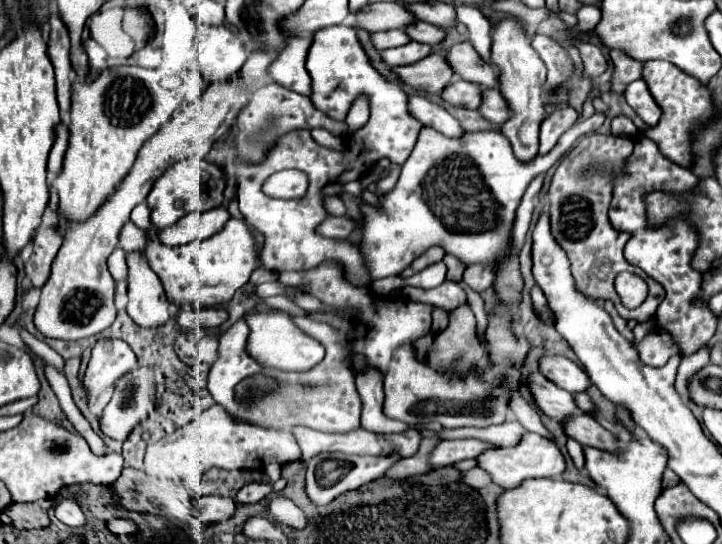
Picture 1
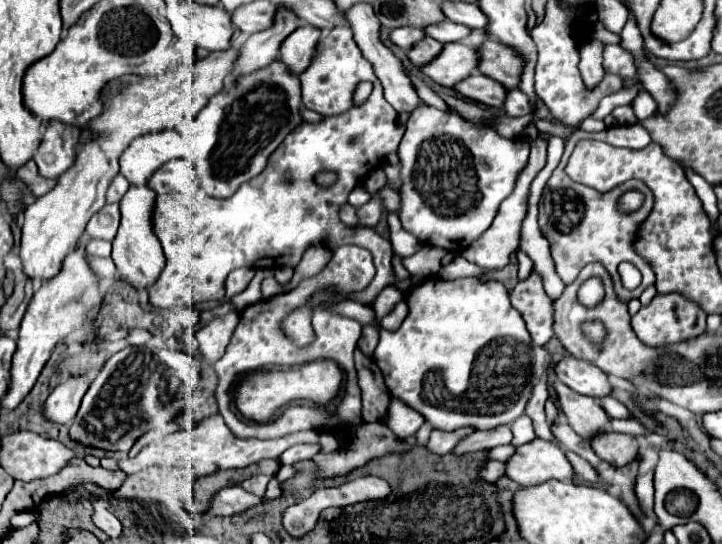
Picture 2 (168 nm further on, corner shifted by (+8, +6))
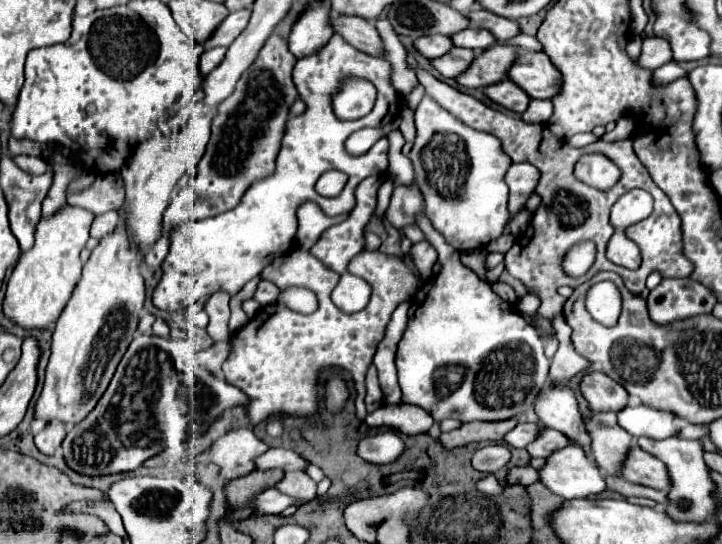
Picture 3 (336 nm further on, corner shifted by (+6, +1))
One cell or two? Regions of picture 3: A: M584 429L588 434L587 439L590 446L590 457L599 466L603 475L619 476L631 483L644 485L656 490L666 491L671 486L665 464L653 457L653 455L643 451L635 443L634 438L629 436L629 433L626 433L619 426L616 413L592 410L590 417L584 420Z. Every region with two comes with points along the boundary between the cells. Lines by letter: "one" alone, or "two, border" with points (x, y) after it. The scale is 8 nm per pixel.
A: two, border (634, 443), (629, 447), (621, 461), (617, 470), (618, 475)

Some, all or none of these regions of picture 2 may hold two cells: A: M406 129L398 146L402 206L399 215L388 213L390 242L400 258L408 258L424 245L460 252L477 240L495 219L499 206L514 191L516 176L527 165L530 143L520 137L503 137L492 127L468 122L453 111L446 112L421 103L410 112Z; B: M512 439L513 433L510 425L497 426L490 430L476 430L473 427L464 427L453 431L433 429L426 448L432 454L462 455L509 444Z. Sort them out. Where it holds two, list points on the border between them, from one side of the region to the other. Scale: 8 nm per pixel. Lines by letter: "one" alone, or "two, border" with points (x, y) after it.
A: two, border (398, 215), (402, 227), (424, 244)
B: two, border (476, 430), (466, 435), (452, 452)

